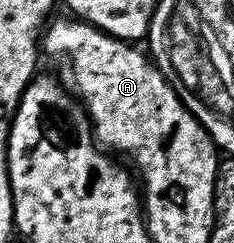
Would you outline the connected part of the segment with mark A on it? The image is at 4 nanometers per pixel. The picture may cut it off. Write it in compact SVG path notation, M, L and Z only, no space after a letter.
M53 20L43 34L42 49L43 52L45 49L50 56L60 60L60 65L64 68L65 79L63 80L73 81L77 91L84 96L83 104L86 106L97 142L101 146L109 145L104 147L109 150L117 149L120 153L146 153L145 158L149 164L164 165L164 161L172 161L172 157L160 157L160 153L164 153L168 145L172 145L172 149L180 149L180 145L184 145L180 137L188 137L188 129L201 128L196 116L180 102L178 95L162 75L160 65L152 62L155 60L147 52L139 53L136 50L139 48L135 44L119 41L109 33L95 29L86 21L71 20Z

